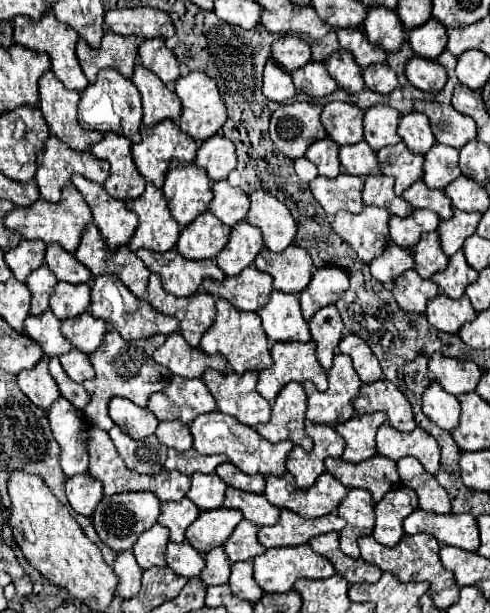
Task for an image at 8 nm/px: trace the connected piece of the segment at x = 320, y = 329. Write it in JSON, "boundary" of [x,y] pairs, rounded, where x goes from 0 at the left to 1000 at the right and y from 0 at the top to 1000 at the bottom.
{"boundary":[[[663,499],[659,506],[643,509],[631,535],[647,561],[647,587],[663,604],[671,604],[680,597],[684,568],[700,551],[700,522],[692,506],[684,499]]]}

